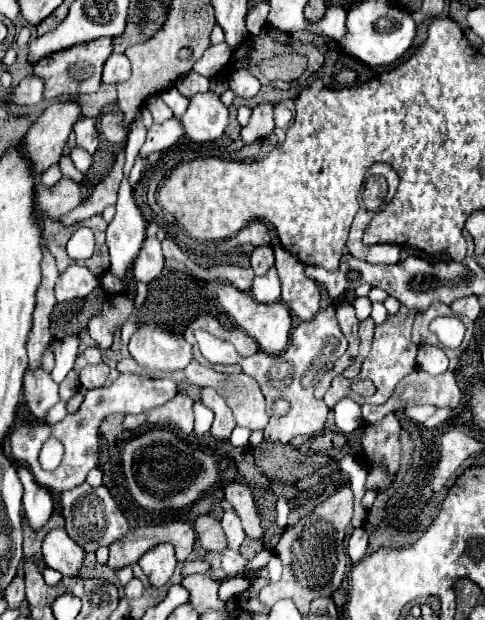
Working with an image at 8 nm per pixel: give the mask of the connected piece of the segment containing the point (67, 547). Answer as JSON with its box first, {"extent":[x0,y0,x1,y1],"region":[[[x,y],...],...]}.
{"extent":[42,529,86,575],"region":[[[52,529],[44,539],[42,551],[46,565],[62,575],[78,575],[86,557],[86,551],[68,537],[66,529]]]}

